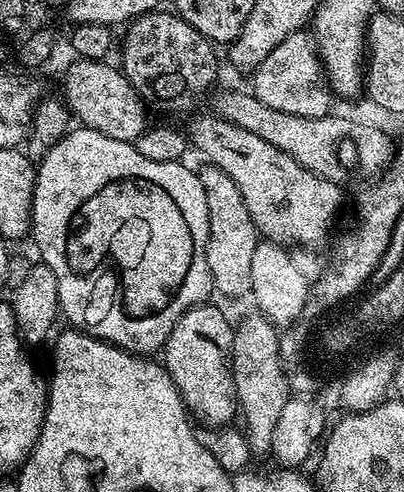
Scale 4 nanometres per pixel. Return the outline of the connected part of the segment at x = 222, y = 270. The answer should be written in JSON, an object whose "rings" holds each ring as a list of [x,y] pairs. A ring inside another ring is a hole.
{"rings":[[[203,163],[203,166],[198,166],[197,172],[201,179],[201,187],[205,187],[205,203],[209,207],[207,262],[214,292],[224,293],[227,297],[250,294],[253,251],[259,246],[261,234],[250,218],[241,191],[218,163]]]}

